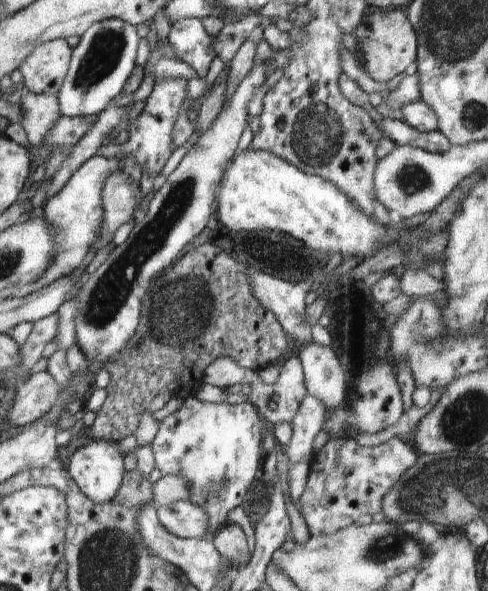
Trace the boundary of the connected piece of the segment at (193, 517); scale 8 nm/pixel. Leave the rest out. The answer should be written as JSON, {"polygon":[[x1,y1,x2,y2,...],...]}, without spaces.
{"polygon":[[187,500,156,507,161,525,180,538,199,538,207,534,206,516,200,507]]}

